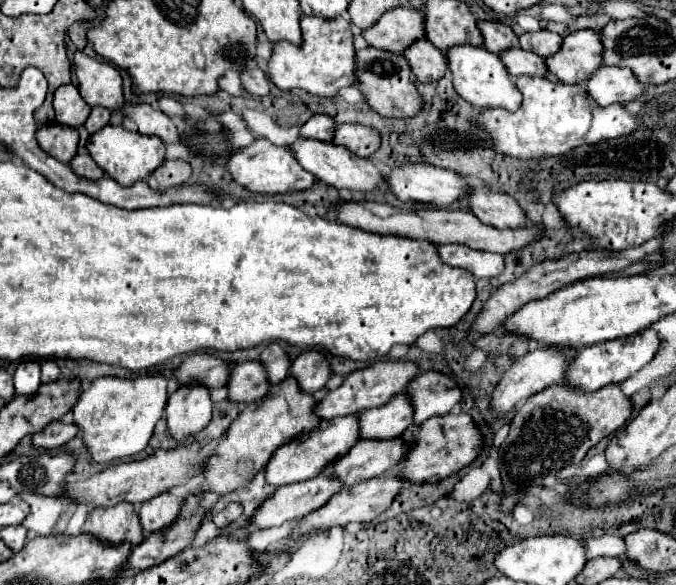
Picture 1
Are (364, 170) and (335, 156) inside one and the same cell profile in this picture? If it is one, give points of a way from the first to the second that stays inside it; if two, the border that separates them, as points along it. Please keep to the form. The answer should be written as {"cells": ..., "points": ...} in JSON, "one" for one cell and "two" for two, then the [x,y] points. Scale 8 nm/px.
{"cells":"one","points":[[347,170]]}

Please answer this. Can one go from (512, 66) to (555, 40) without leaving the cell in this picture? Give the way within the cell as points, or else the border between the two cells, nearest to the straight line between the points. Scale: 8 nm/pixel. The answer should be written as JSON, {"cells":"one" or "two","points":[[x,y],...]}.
{"cells":"two","points":[[517,45],[521,46],[521,49],[524,49],[525,51],[531,51],[531,53],[539,55],[539,57],[542,57],[545,60]]}

